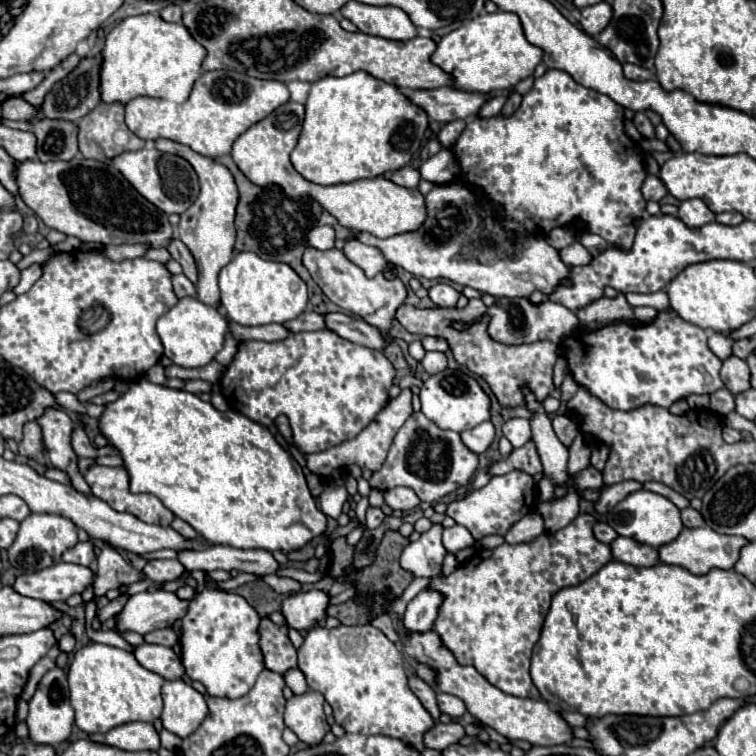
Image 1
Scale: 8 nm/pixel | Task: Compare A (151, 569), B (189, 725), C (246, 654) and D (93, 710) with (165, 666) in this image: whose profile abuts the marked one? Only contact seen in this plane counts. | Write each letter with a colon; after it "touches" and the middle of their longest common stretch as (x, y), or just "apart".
A: apart
B: touches (175, 679)
C: touches (183, 666)
D: touches (147, 668)

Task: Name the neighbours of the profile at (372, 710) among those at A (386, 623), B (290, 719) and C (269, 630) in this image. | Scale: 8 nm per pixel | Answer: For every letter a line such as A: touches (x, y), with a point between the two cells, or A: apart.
A: touches (384, 634)
B: touches (319, 692)
C: touches (296, 657)

